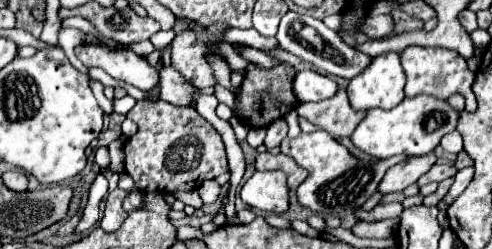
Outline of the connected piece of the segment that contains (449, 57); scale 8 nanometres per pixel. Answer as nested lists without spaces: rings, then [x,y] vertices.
[[[410,46],[402,52],[402,66],[406,72],[406,96],[418,96],[418,94],[432,94],[436,98],[452,96],[454,92],[462,92],[466,96],[466,112],[476,110],[476,98],[472,94],[472,82],[474,72],[468,70],[466,60],[460,58],[460,54],[454,54],[446,48],[422,48],[422,46]]]

